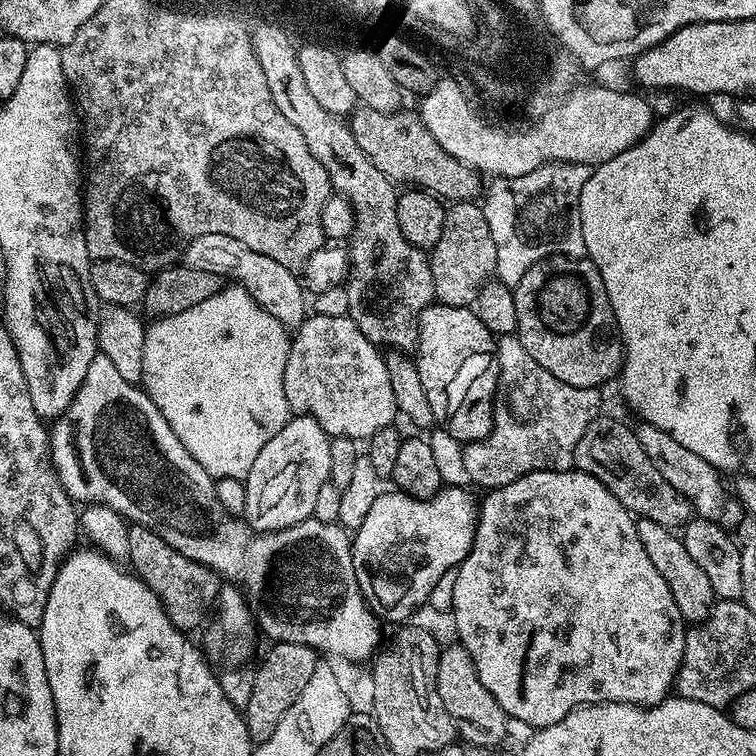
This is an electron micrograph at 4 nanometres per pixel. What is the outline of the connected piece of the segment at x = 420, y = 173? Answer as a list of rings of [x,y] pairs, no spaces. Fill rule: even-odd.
[[[360,106],[351,113],[350,127],[362,154],[397,185],[415,186],[444,202],[475,201],[481,195],[481,173],[446,154],[415,111],[379,112]]]

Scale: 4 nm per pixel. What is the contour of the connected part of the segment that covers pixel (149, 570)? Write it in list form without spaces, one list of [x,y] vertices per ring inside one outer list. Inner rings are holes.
[[[132,524],[128,533],[130,534],[130,554],[127,563],[131,571],[139,576],[146,586],[150,586],[150,590],[158,594],[164,613],[168,615],[170,622],[181,632],[191,633],[191,628],[196,628],[203,622],[208,607],[211,604],[213,607],[217,603],[222,587],[221,577],[216,575],[213,568],[178,554],[178,550],[174,550],[174,546],[158,538],[154,530],[143,528],[141,524]]]

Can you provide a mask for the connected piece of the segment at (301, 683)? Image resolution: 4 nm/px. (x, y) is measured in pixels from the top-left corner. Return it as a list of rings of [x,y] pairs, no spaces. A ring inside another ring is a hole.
[[[276,642],[271,647],[272,649],[265,654],[260,669],[255,669],[254,694],[250,698],[250,703],[242,709],[246,730],[250,734],[253,745],[266,742],[274,734],[278,722],[282,722],[282,714],[286,714],[286,710],[290,710],[290,706],[298,702],[298,694],[306,690],[318,663],[316,649],[305,644]]]

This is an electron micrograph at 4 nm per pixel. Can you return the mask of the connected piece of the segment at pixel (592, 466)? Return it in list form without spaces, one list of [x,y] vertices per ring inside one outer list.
[[[601,414],[594,418],[594,422],[590,422],[590,426],[586,426],[586,434],[578,438],[578,446],[574,450],[574,465],[579,471],[598,478],[598,482],[602,482],[602,486],[606,486],[606,490],[610,490],[610,494],[614,494],[614,498],[618,498],[618,502],[622,502],[622,506],[626,506],[626,510],[632,513],[633,517],[658,522],[658,526],[673,530],[683,529],[684,525],[693,519],[692,503],[682,494],[678,494],[674,486],[670,486],[670,482],[662,478],[662,474],[658,474],[654,462],[650,462],[646,450],[642,450],[642,442],[638,442],[635,431],[612,416]]]

